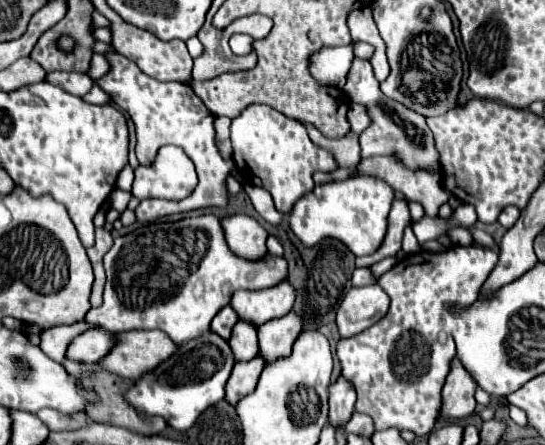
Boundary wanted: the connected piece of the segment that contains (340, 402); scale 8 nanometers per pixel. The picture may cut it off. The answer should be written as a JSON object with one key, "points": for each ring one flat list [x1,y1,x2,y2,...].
{"points":[[340,377,334,385,330,385,328,425,332,425,334,429,344,427,354,413,354,401,356,401,356,393,348,381,342,381]]}

